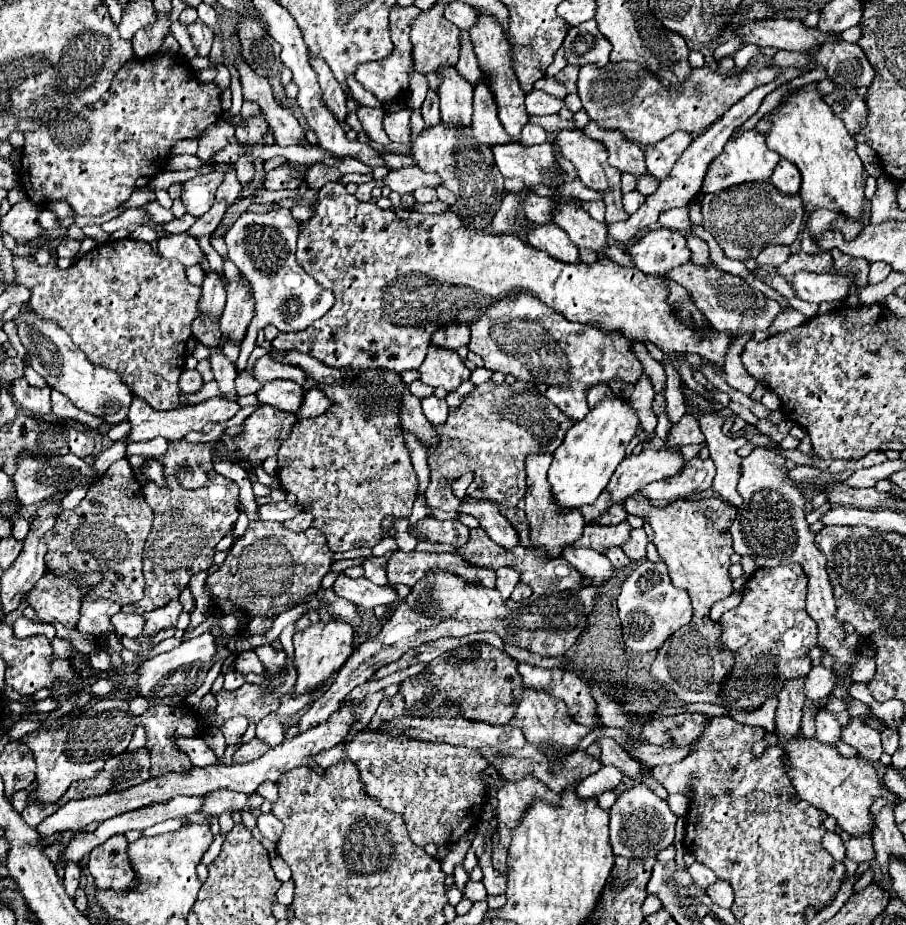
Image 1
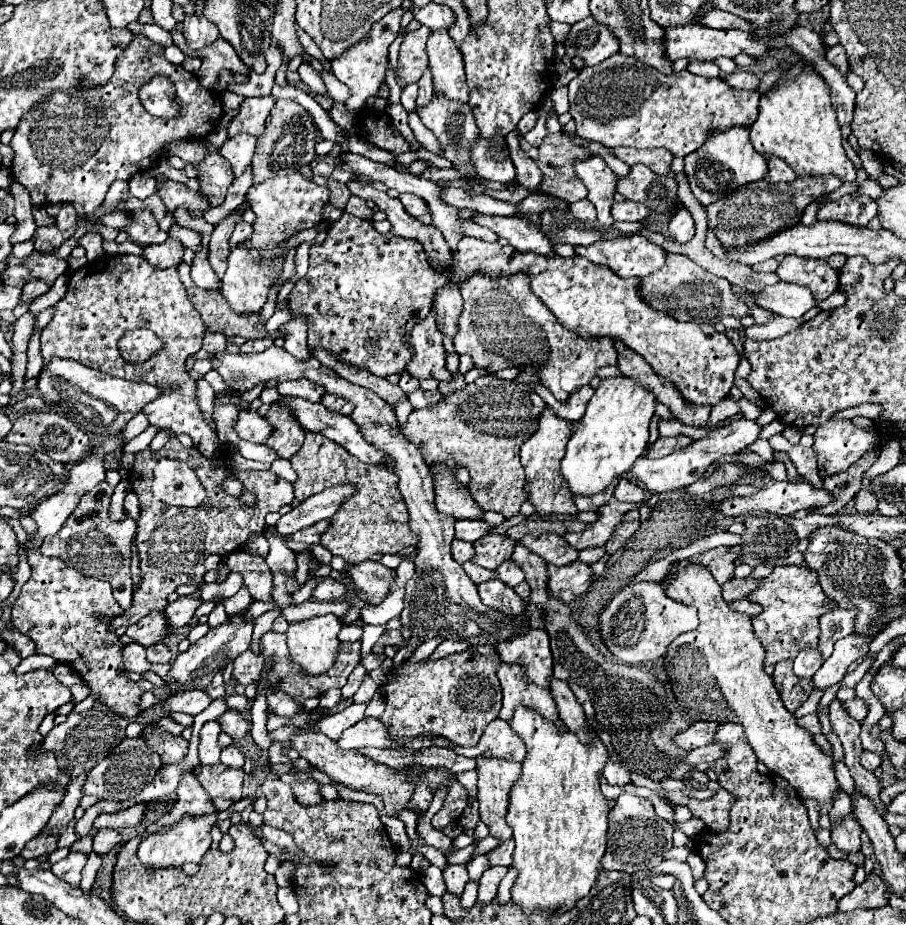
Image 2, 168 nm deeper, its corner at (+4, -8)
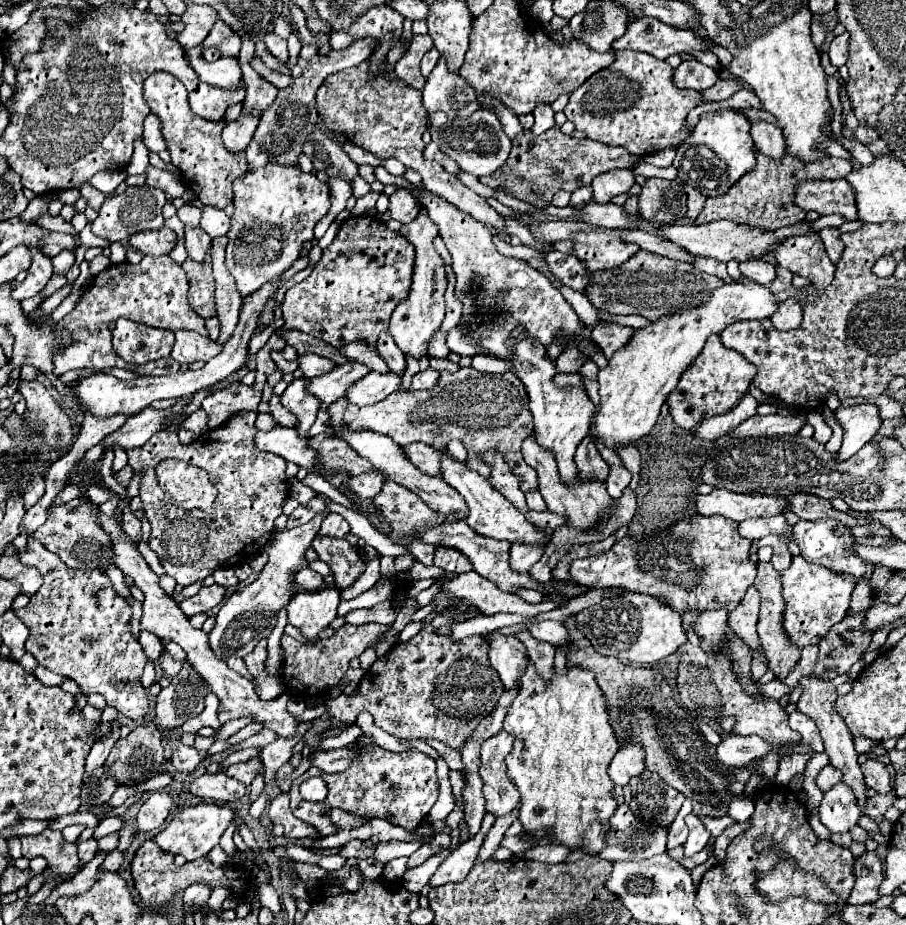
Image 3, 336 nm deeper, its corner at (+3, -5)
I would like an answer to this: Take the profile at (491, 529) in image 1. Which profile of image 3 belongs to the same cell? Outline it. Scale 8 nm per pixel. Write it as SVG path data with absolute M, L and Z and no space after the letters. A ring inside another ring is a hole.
M412 443L412 445L406 445L404 447L406 451L406 457L426 475L434 475L434 477L442 477L442 471L440 471L440 463L442 463L442 451L440 449L434 449L426 443Z

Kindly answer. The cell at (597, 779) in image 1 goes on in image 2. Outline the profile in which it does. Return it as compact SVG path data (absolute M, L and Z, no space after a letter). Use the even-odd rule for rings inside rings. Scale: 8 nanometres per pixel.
M621 762L607 764L607 782L613 786L625 786L631 782L631 770Z

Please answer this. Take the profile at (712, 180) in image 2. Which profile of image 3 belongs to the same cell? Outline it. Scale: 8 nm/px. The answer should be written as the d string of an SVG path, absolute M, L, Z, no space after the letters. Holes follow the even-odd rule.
M740 111L702 113L698 125L694 127L694 135L690 135L690 139L676 149L674 167L678 169L680 181L690 181L702 195L726 195L726 191L742 175L750 173L756 167L750 121Z

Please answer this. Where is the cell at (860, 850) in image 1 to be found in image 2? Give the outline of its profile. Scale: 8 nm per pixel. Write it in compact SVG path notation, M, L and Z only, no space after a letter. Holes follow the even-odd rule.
M843 818L841 822L831 822L831 840L843 852L859 852L861 850L861 826L855 818Z

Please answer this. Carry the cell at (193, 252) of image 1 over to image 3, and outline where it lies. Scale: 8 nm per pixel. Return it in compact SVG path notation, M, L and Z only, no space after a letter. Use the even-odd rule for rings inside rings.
M162 227L158 231L142 231L130 237L130 245L150 257L168 255L176 247L176 233L168 227Z

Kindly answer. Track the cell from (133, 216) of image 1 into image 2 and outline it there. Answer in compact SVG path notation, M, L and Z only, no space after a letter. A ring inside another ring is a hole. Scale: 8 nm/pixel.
M83 234L77 240L77 246L83 246L87 250L87 260L89 262L95 262L95 260L103 258L104 252L101 251L101 244L103 244L103 238L99 234Z

